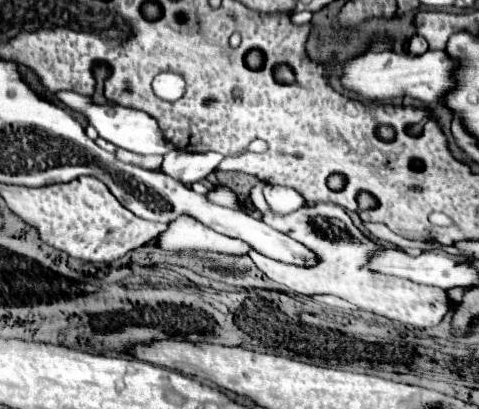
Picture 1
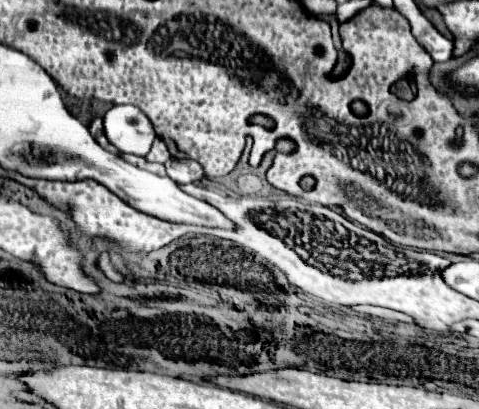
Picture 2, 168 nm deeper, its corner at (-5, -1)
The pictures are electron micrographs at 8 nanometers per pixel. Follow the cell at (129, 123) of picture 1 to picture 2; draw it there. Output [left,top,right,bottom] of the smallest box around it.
[105,105,155,157]

